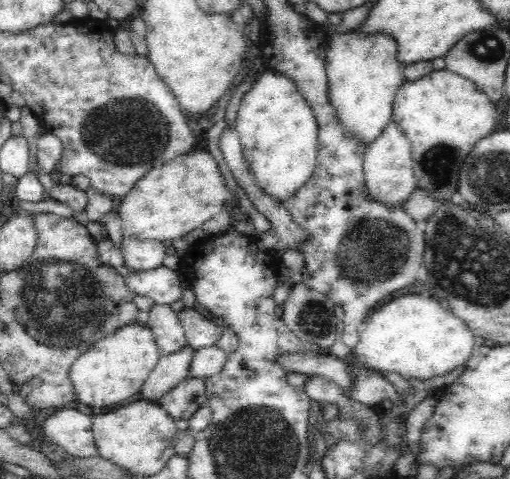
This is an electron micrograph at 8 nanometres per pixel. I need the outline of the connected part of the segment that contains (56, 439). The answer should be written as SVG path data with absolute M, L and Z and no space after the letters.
M62 407L45 417L41 422L41 432L73 457L88 457L98 454L91 426L92 413Z

